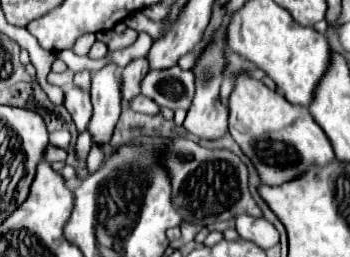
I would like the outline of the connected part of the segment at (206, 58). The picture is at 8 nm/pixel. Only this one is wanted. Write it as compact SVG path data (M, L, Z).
M225 38L221 40L213 40L213 44L209 44L203 54L199 56L193 74L197 78L197 92L193 98L193 106L187 112L185 118L185 130L191 132L193 136L199 136L203 140L219 140L225 136L227 132L227 114L229 110L219 102L219 86L223 80L223 66L225 66L225 58L223 58L223 50L225 50Z

